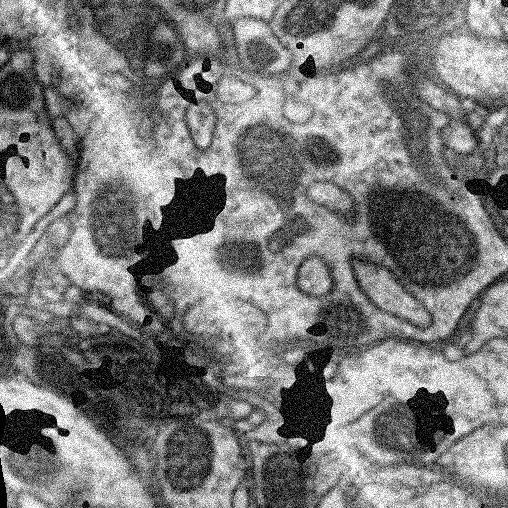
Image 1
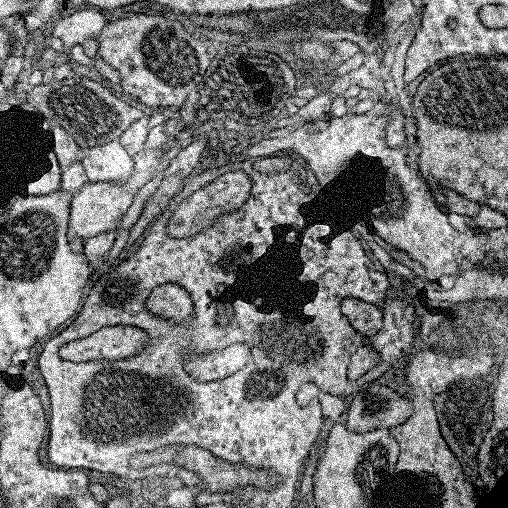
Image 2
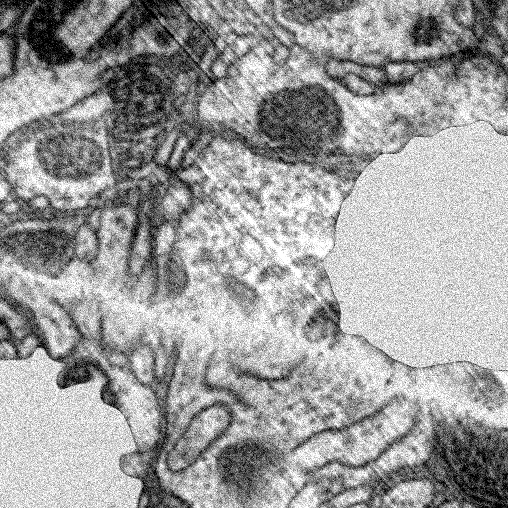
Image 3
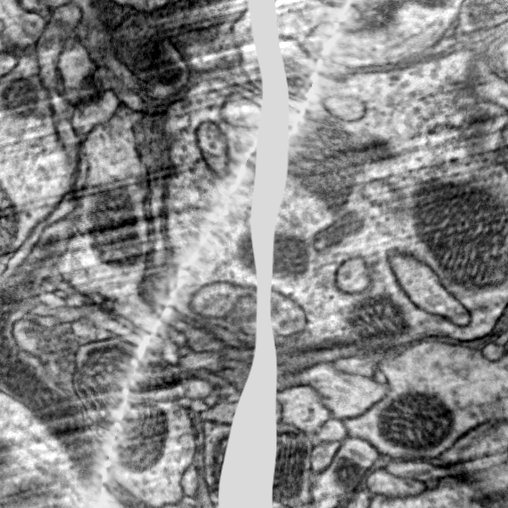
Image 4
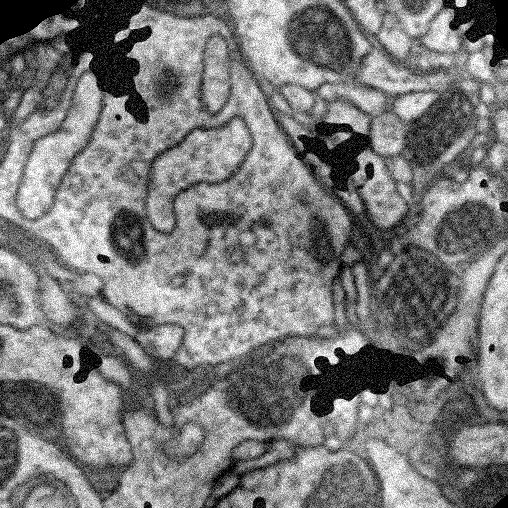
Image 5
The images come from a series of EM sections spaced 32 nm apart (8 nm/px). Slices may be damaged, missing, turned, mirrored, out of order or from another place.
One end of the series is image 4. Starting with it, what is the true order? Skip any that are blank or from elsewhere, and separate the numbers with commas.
4, 1, 2, 3, 5

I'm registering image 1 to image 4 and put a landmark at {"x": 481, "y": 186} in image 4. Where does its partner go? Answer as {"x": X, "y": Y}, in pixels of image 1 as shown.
{"x": 428, "y": 188}

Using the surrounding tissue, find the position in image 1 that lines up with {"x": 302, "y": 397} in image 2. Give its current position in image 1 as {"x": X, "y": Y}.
{"x": 302, "y": 114}

